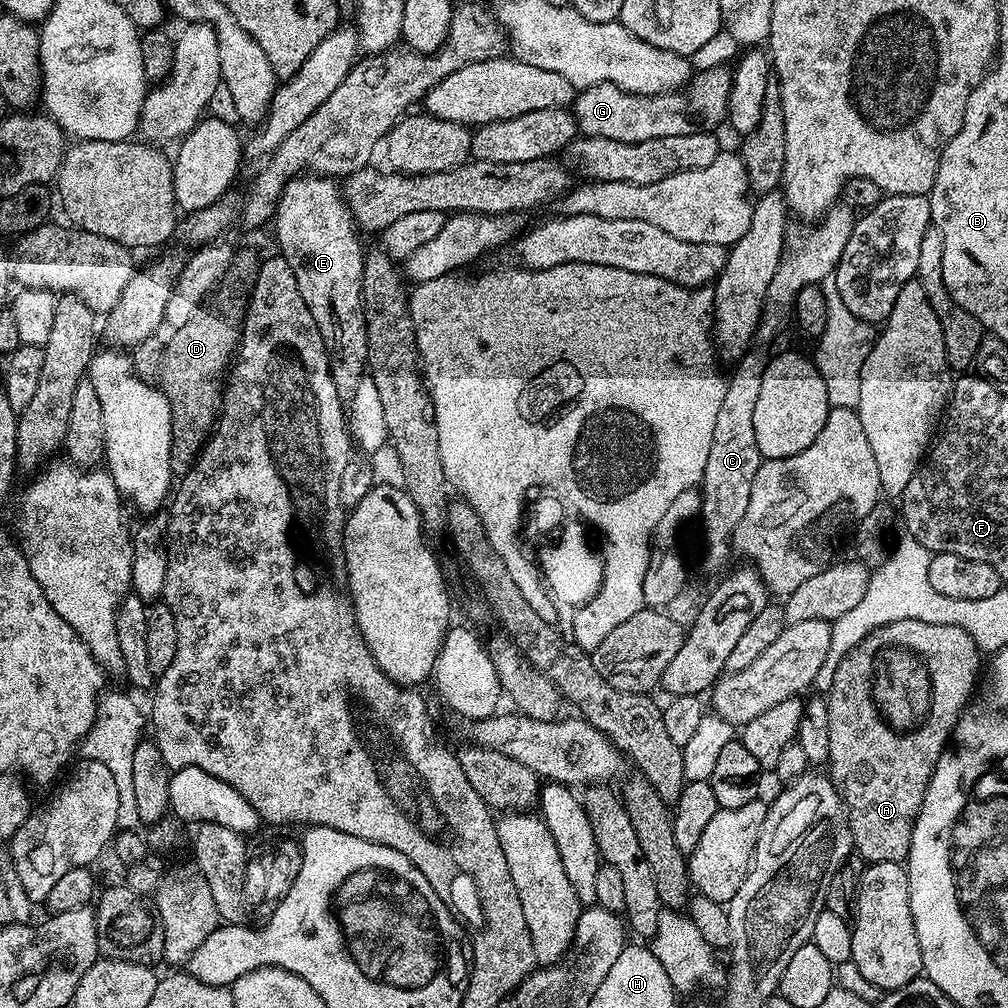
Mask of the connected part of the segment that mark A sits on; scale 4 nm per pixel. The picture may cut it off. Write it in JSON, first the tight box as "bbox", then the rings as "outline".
{"bbox":[826,620,982,864],"outline":[[[899,620],[883,624],[882,627],[870,632],[854,651],[847,652],[840,660],[840,665],[834,674],[834,682],[826,694],[828,725],[830,726],[830,754],[826,768],[830,773],[832,783],[836,785],[840,799],[844,801],[848,814],[848,825],[852,831],[852,843],[861,861],[868,864],[878,862],[899,864],[907,861],[912,831],[916,825],[916,815],[920,813],[932,771],[936,768],[938,758],[943,754],[944,749],[949,747],[952,732],[956,729],[957,722],[960,721],[960,715],[964,713],[977,691],[976,675],[980,672],[980,656],[982,657],[981,649],[972,641],[971,634],[962,630],[957,624],[931,624],[921,620]]]}

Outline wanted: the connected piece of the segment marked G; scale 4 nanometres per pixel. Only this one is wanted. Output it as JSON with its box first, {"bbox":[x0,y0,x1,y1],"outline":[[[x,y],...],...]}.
{"bbox":[574,66,733,144],"outline":[[[717,66],[697,71],[686,84],[688,97],[680,96],[682,94],[679,91],[658,93],[656,96],[643,96],[642,94],[627,92],[626,89],[620,89],[619,86],[614,84],[595,84],[583,89],[574,101],[574,115],[577,129],[585,136],[610,138],[614,142],[630,142],[631,144],[634,142],[646,142],[654,138],[681,136],[690,131],[690,124],[687,124],[684,120],[680,120],[680,112],[686,111],[687,108],[690,115],[697,116],[704,123],[701,125],[723,125],[728,114],[728,99],[730,98],[730,90],[732,89],[732,74],[733,69],[728,66]]]}

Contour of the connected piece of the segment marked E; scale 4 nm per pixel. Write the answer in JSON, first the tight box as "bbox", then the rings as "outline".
{"bbox":[275,174,368,402],"outline":[[[315,174],[295,176],[284,187],[280,200],[276,203],[275,224],[276,240],[280,243],[279,255],[284,256],[286,262],[290,262],[290,270],[294,270],[294,282],[298,282],[298,294],[302,294],[302,302],[306,302],[324,339],[334,390],[338,392],[341,402],[350,402],[355,396],[359,380],[365,376],[368,367],[368,339],[362,294],[366,252],[365,249],[360,249],[361,237],[358,235],[356,224],[352,221],[350,210],[344,205],[344,197],[337,181]]]}

